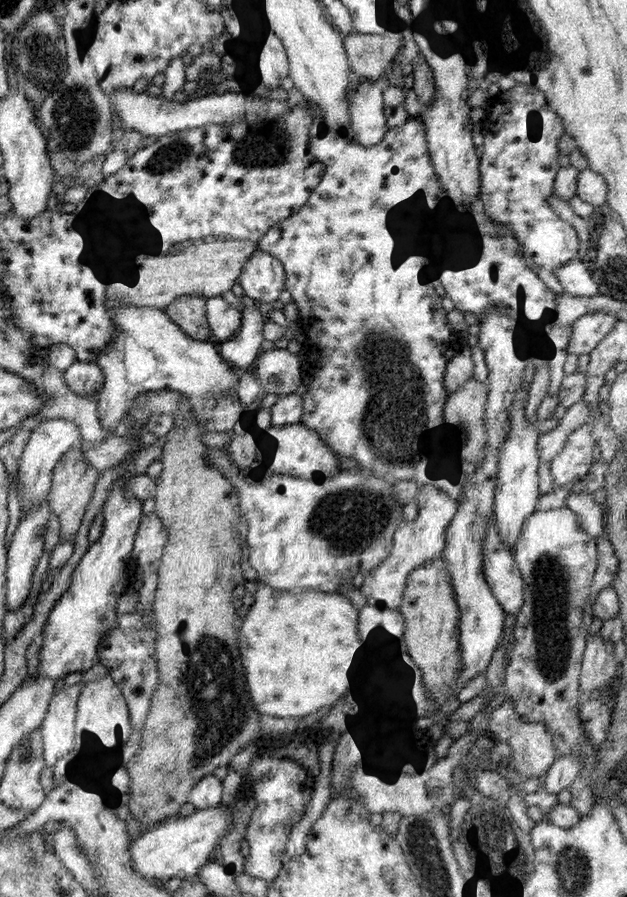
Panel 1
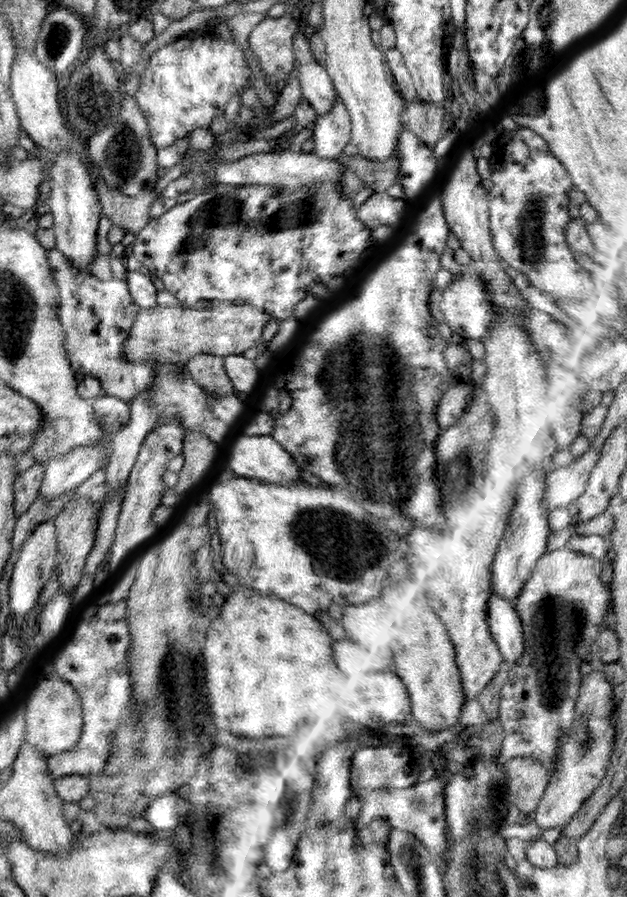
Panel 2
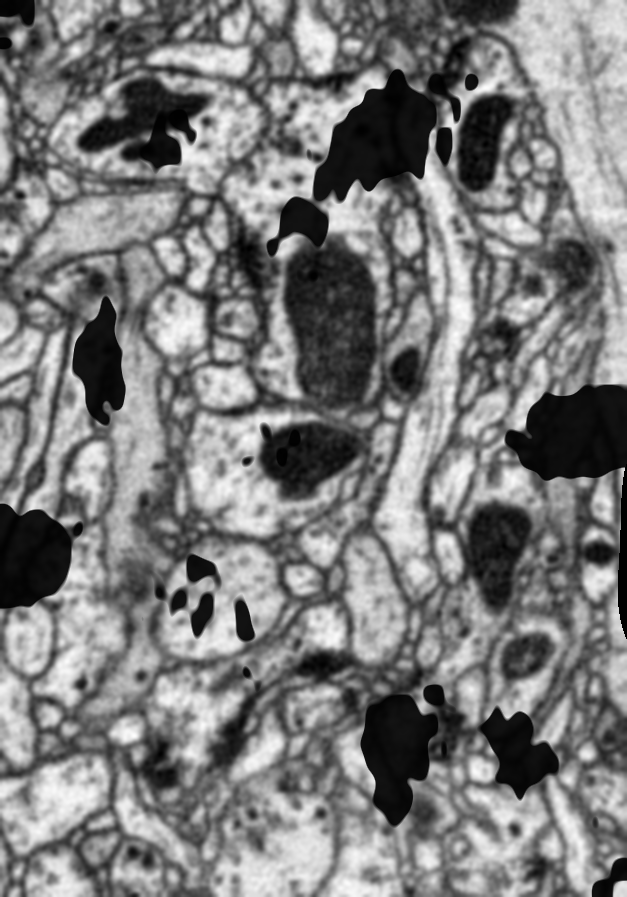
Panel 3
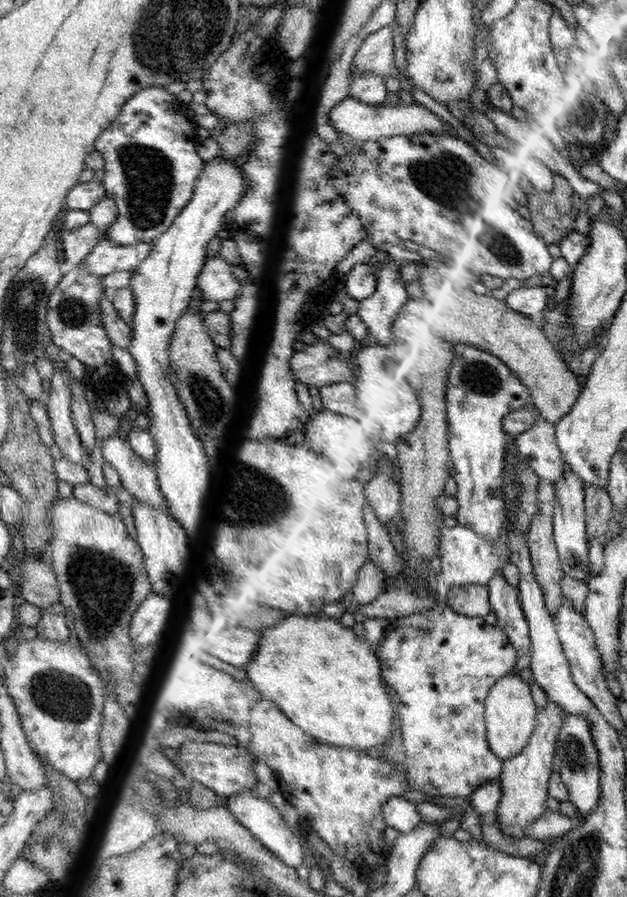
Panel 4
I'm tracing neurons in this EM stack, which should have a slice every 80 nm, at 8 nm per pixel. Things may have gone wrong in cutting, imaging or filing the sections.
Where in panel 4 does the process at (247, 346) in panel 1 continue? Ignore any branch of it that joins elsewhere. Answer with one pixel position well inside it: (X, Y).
(375, 312)

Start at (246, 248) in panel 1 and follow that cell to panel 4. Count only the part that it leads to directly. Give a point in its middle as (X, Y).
(456, 313)

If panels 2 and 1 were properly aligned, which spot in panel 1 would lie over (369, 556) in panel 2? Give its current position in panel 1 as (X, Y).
(387, 517)

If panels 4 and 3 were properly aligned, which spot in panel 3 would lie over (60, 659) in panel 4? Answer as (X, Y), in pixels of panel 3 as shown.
(531, 615)

